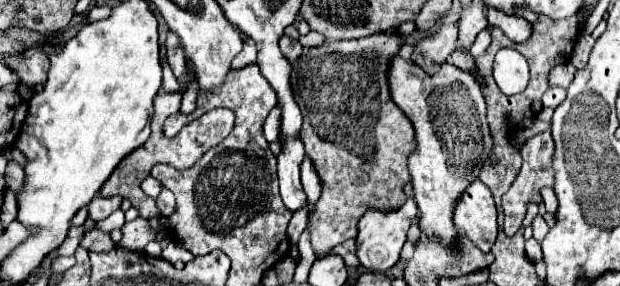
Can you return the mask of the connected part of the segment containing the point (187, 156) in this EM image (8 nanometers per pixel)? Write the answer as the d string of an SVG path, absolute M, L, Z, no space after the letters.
M163 92L163 94L159 94L159 96L155 98L155 114L153 114L153 120L151 120L151 136L149 136L149 140L147 140L143 146L139 146L135 152L131 152L127 158L123 158L123 160L119 162L119 168L115 168L115 172L113 172L113 174L107 178L107 182L101 186L99 196L105 196L105 198L107 198L107 196L129 198L132 206L139 208L139 214L141 214L143 218L153 218L153 216L157 216L157 212L159 212L157 206L155 206L155 200L149 198L149 196L145 196L143 190L139 188L141 182L149 176L149 170L153 168L153 164L157 164L157 162L167 162L167 164L173 166L173 168L183 168L183 170L187 170L187 168L191 168L209 148L213 148L213 146L217 146L219 142L223 142L225 136L229 136L231 130L233 130L235 116L231 114L231 110L227 110L227 108L215 108L215 110L203 114L199 120L193 120L191 124L187 124L187 126L183 128L183 132L179 132L175 138L165 138L165 134L163 134L163 122L165 122L165 118L167 118L169 114L175 114L175 112L179 110L179 106L181 106L181 92L177 92L177 94L165 94L165 92Z

